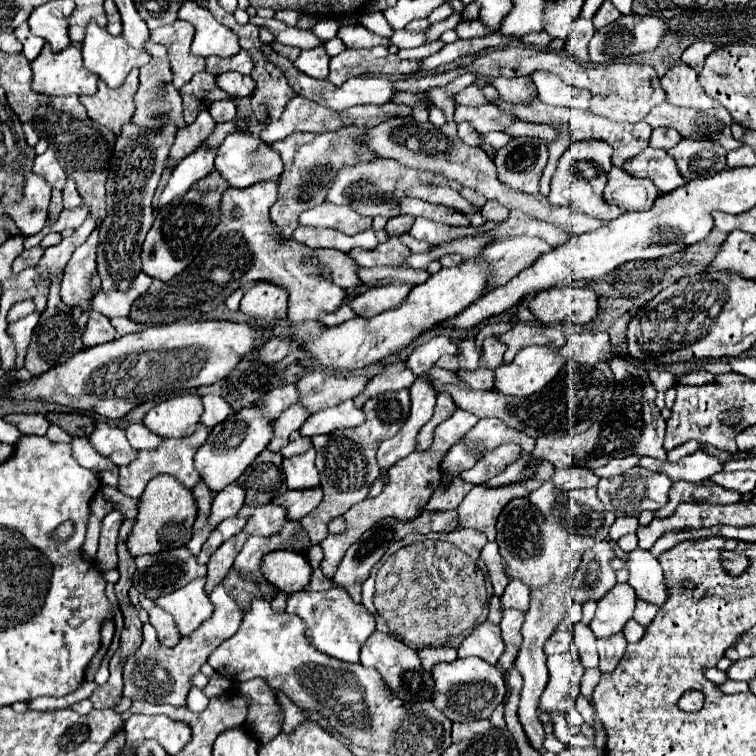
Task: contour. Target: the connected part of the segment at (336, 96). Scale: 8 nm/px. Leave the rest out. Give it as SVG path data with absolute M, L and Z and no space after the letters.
M262 44L262 52L268 56L268 60L272 60L274 66L280 66L280 70L284 72L288 84L294 88L296 94L306 96L306 98L318 102L320 106L326 106L326 108L332 108L332 110L346 110L346 108L360 106L360 104L376 104L376 106L382 106L382 104L386 104L386 102L390 102L390 100L392 100L392 94L396 92L394 86L392 86L392 80L382 78L382 76L368 76L368 78L366 78L366 76L354 76L354 78L348 78L342 86L336 86L336 88L334 88L334 84L328 82L328 80L314 80L314 78L306 76L304 72L296 70L294 64L292 64L288 58L276 54L276 52L270 48L270 44Z

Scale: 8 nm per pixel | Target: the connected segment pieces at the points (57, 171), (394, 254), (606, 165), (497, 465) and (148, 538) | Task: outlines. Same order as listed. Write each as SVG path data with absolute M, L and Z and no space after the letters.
M46 150L44 154L36 156L36 162L34 162L34 172L38 176L42 176L52 188L56 190L62 190L64 184L66 184L66 174L62 170L62 166L58 164L56 156L52 150Z
M392 236L388 242L378 244L372 250L364 248L354 248L348 252L362 268L372 268L372 266L398 266L400 262L406 260L410 250L398 240L398 236Z
M584 140L584 142L576 142L572 144L560 158L558 168L550 180L550 194L548 200L550 204L556 206L568 206L576 212L582 212L586 216L592 218L600 218L600 220L612 220L616 216L620 216L620 208L618 206L610 206L606 204L602 192L608 180L608 172L612 168L612 150L602 144L600 140Z
M502 444L502 448L496 448L496 452L490 452L482 460L476 462L474 468L466 470L460 474L464 482L472 484L484 484L496 474L504 472L508 464L512 464L520 456L520 446L518 444Z
M156 476L148 482L140 498L138 516L126 540L128 552L134 558L138 558L144 554L158 554L164 550L180 548L192 536L194 520L196 520L196 502L192 498L192 492L180 486L178 480L172 480L172 476Z

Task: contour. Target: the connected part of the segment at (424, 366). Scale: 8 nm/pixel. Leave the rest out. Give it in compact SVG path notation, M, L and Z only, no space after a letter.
M434 336L432 340L424 342L422 346L418 346L406 360L406 366L414 372L414 376L420 376L424 374L426 370L430 370L436 360L444 354L454 354L458 352L458 346L446 338L446 336Z

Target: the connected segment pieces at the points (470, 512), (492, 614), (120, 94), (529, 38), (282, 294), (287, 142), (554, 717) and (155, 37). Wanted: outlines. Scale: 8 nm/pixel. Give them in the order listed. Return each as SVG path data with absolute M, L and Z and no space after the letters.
M524 480L518 484L488 488L488 486L474 486L462 504L458 506L458 520L462 528L476 528L488 536L488 540L496 538L496 518L500 516L502 508L512 498L522 498L542 486L542 480Z
M492 596L490 598L490 612L488 612L488 620L498 624L502 620L502 608L500 608L500 598Z
M132 70L120 88L112 90L100 80L98 92L94 96L80 96L80 102L88 110L90 120L96 120L98 124L110 128L114 134L120 134L122 126L132 118L136 88L138 70Z
M532 32L532 34L522 36L522 42L524 42L524 44L536 46L536 48L548 48L550 40L552 40L552 38L548 36L548 32Z
M264 280L254 282L244 294L240 310L250 318L260 320L264 328L274 328L274 320L286 318L288 290Z
M346 126L336 132L324 132L324 134L296 132L284 140L272 144L282 156L284 174L280 176L278 200L270 208L270 218L278 226L278 230L284 238L292 236L294 228L298 226L300 212L316 208L318 204L322 204L326 200L326 190L328 190L330 182L334 180L336 170L340 170L344 166L372 162L378 158L364 142L366 132L368 132L366 126Z
M548 712L548 716L550 716L550 722L554 724L554 736L568 746L572 736L579 733L580 728L568 726L568 720L566 720L566 716L562 712Z
M176 20L170 26L162 26L150 32L150 40L164 44L168 50L168 62L174 74L174 86L182 88L196 72L204 72L204 58L192 56L190 44L194 38L192 24Z

